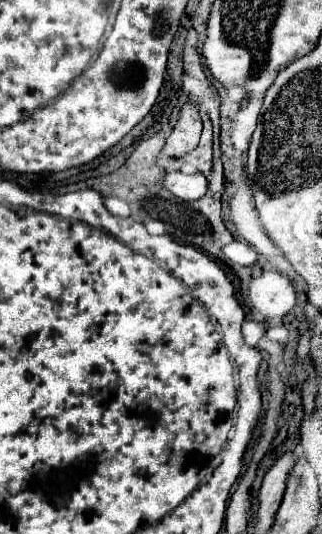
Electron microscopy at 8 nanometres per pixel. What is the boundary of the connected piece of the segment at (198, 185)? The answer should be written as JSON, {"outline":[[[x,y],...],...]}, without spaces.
{"outline":[[[170,170],[162,178],[162,186],[180,200],[198,200],[198,196],[204,196],[206,192],[206,178],[202,174],[184,174],[180,170]]]}

